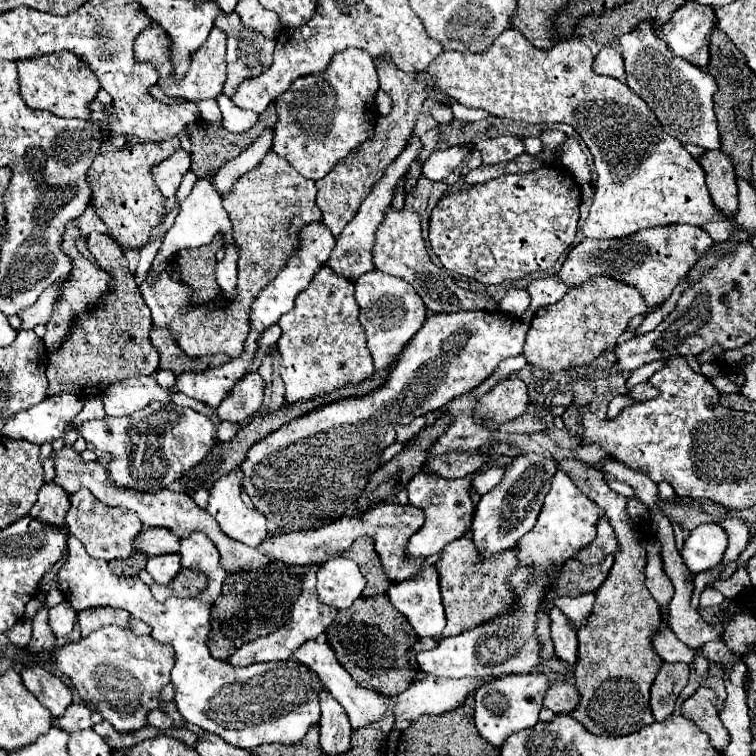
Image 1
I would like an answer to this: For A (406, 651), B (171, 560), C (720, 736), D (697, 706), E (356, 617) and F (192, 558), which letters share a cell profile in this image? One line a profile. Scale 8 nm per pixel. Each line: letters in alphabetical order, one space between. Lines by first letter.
A E
B
C D
F

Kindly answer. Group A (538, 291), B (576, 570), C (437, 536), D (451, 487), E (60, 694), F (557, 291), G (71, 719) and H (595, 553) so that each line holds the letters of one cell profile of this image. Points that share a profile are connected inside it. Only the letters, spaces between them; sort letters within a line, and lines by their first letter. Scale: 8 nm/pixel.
A F
B
C D
E
G
H

